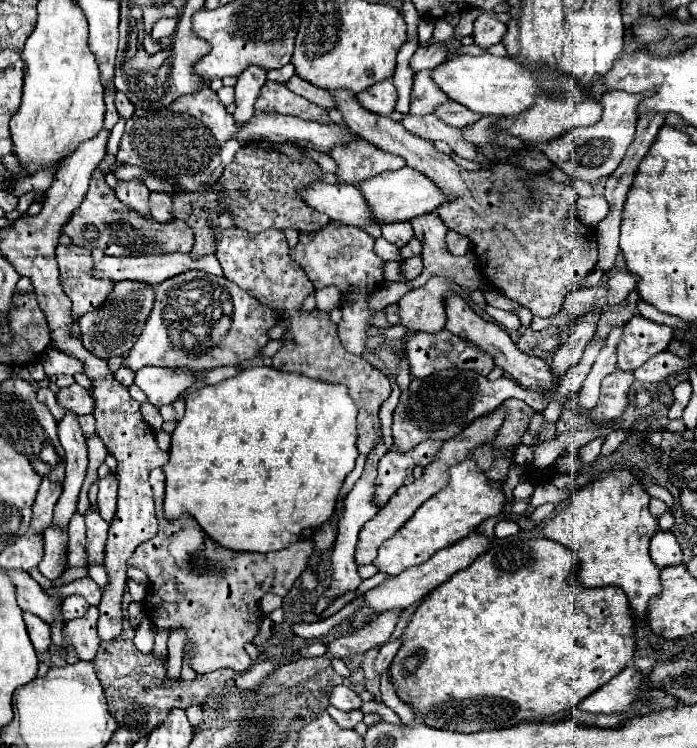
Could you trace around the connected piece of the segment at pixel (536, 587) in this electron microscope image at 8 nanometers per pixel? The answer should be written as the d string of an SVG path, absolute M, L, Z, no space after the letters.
M548 538L542 540L496 540L490 550L478 556L466 570L454 574L448 582L432 590L418 610L414 612L412 620L402 632L402 646L398 648L392 666L390 666L390 680L398 698L412 706L416 718L420 718L430 728L442 728L452 732L478 732L478 730L498 730L498 728L512 728L526 720L538 720L550 714L564 714L570 708L578 706L586 696L594 690L604 686L614 674L618 674L626 664L632 662L636 652L636 634L634 634L634 618L628 608L628 598L620 588L582 588L580 584L570 584L570 574L576 570L576 560L568 548Z

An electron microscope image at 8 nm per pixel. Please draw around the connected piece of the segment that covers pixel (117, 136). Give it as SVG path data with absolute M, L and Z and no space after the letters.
M119 118L119 121L113 127L111 131L111 135L109 135L107 142L107 154L108 155L116 155L120 140L125 130L125 120L123 118Z

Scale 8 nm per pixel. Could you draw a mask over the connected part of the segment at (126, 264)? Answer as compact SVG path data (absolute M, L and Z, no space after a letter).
M154 254L154 256L126 256L126 258L110 258L104 256L102 260L94 262L92 266L92 276L96 278L108 278L108 280L138 280L138 282L146 282L146 284L160 284L166 278L172 278L180 272L186 270L204 270L208 274L214 276L224 276L220 262L216 260L216 256L204 256L200 260L194 260L190 254Z

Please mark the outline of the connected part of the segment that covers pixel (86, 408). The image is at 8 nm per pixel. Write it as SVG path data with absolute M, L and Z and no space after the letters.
M80 384L60 388L60 392L56 394L56 400L58 400L58 406L62 406L64 410L70 410L70 412L76 412L76 414L92 414L94 412L92 396Z

